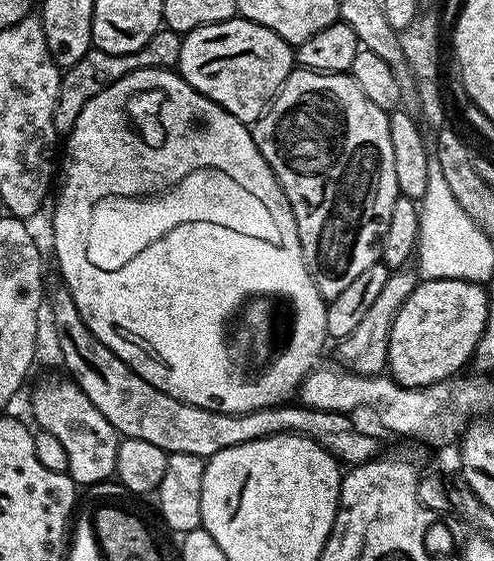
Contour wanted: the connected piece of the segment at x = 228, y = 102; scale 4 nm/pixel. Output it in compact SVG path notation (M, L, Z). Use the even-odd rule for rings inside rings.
M240 18L186 32L182 36L177 70L197 93L209 97L221 105L221 109L251 125L270 107L296 63L292 44L277 37L277 33Z

